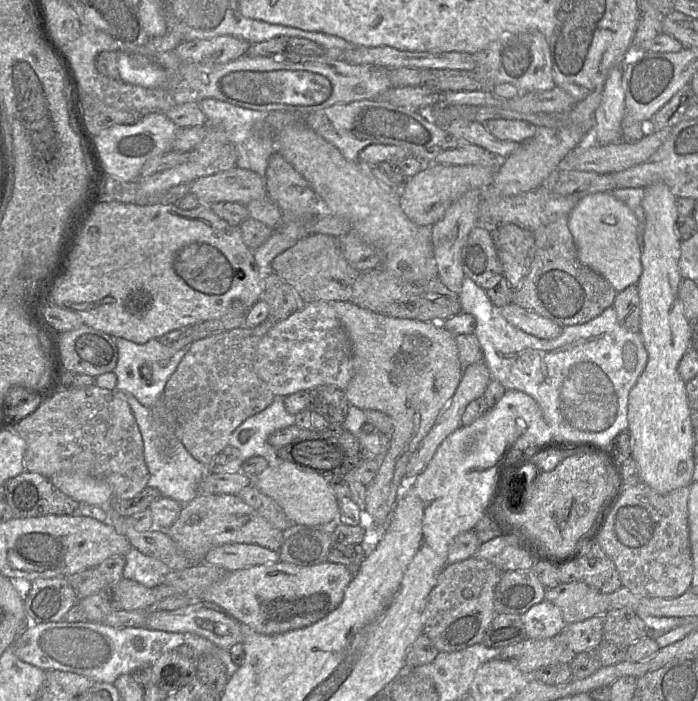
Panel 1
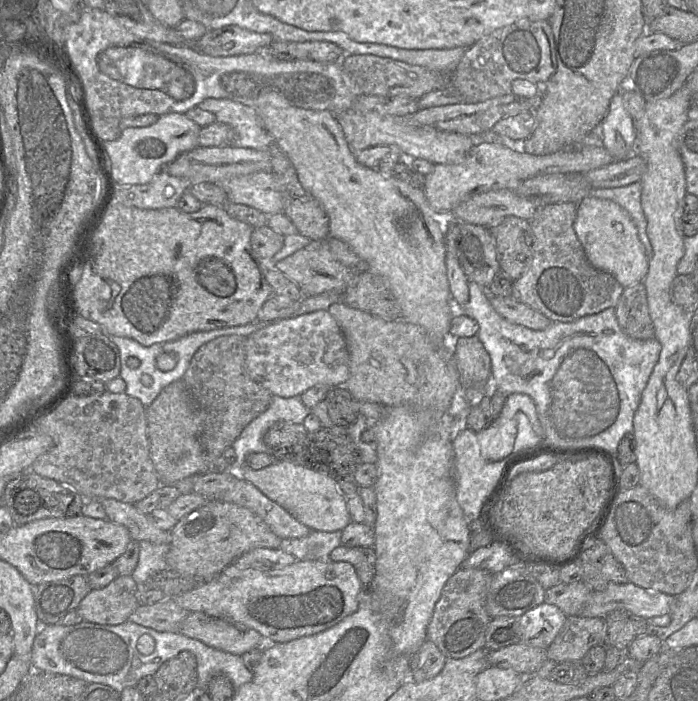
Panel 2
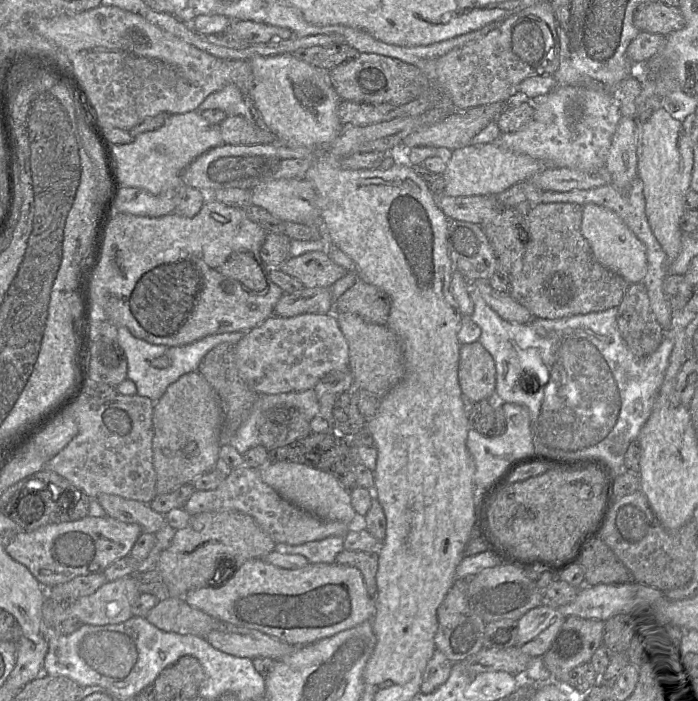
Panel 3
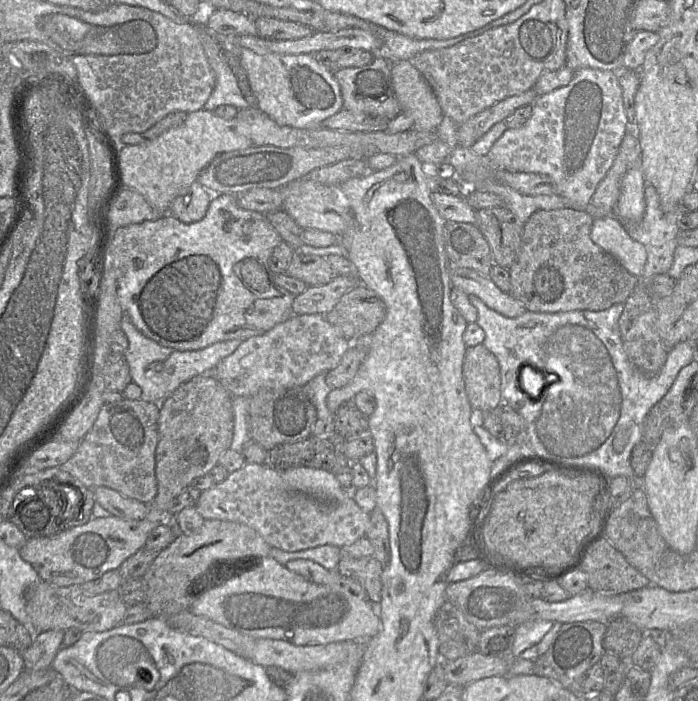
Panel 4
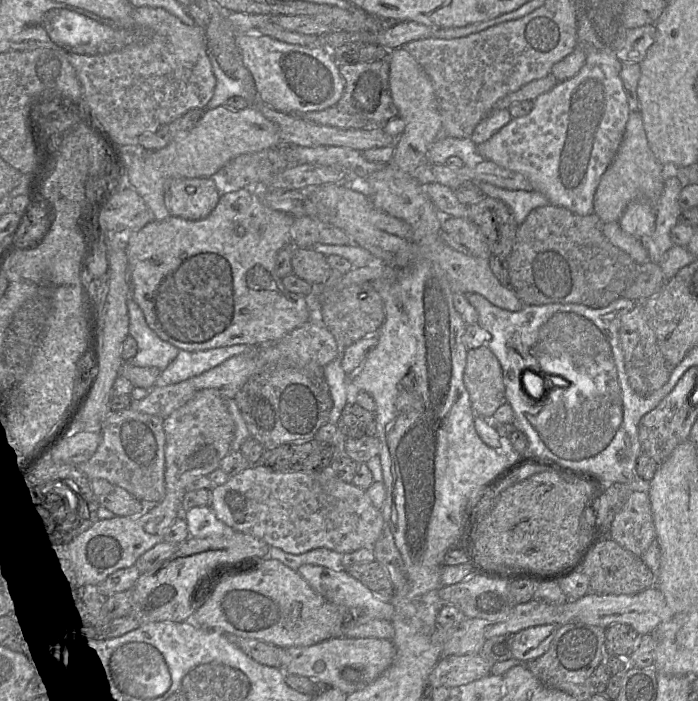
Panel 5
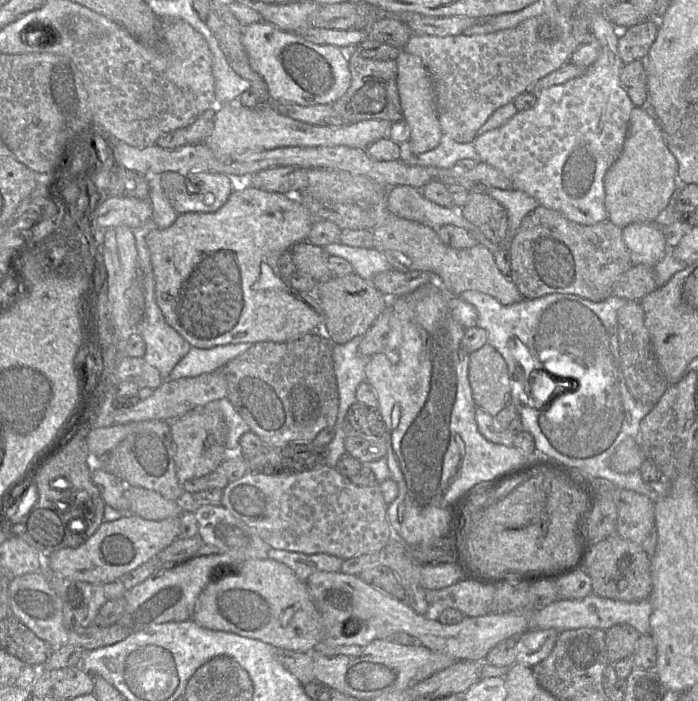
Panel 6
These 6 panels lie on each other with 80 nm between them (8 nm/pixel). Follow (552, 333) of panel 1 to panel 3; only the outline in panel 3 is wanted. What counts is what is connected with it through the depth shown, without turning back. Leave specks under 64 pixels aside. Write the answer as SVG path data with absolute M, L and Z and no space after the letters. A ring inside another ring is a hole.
M478 279L469 283L471 289L476 289L487 305L504 320L524 324L534 318L533 314L525 306L511 297L510 293L500 293L494 290L489 280Z

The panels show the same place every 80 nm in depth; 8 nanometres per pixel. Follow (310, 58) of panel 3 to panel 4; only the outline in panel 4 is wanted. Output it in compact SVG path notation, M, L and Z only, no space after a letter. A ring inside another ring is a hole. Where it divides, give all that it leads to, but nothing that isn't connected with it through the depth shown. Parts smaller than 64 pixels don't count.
M354 47L322 50L314 53L314 56L319 63L333 72L341 68L363 66L375 58L373 52Z

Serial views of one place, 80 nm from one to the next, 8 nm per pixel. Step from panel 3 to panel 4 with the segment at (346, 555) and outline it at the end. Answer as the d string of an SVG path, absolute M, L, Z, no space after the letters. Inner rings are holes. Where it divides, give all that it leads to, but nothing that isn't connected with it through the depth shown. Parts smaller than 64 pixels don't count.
M374 557L361 559L341 558L337 571L344 577L351 577L364 588L373 604L381 600L381 575L384 566Z

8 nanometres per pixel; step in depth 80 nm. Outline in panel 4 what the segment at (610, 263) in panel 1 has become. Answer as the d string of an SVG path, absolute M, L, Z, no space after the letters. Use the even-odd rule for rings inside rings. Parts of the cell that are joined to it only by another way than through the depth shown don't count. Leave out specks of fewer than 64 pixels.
M616 215L594 218L591 239L629 273L641 279L647 260L646 248L629 236L617 218Z

